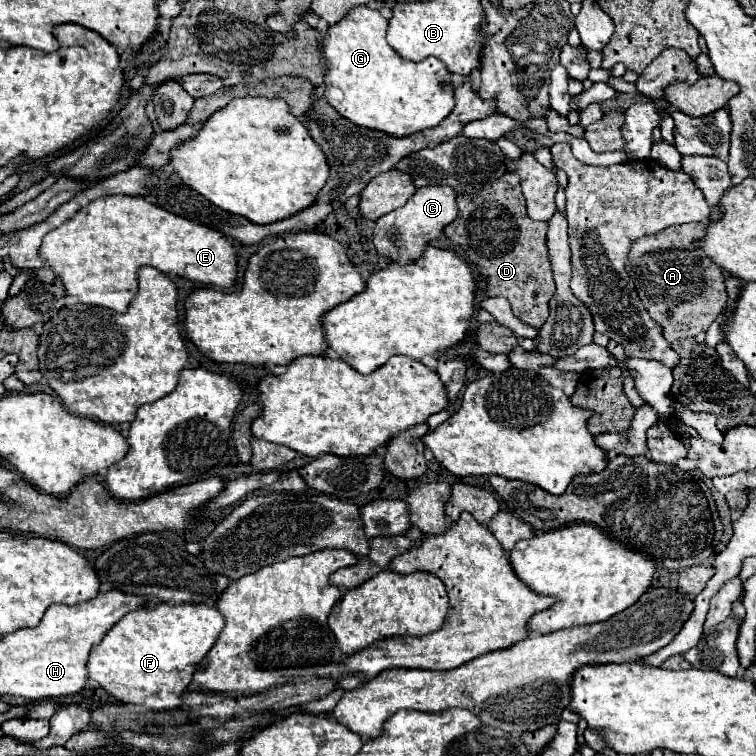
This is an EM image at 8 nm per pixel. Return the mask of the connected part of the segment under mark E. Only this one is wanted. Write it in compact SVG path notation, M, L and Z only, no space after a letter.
M105 196L97 198L85 208L79 208L71 220L63 222L59 228L45 234L39 248L39 258L55 272L63 282L65 294L73 294L83 304L103 306L113 312L125 312L129 300L137 292L137 270L141 266L153 266L165 274L183 276L193 282L229 288L237 278L237 260L233 246L219 232L205 228L203 224L175 216L145 198L135 196Z

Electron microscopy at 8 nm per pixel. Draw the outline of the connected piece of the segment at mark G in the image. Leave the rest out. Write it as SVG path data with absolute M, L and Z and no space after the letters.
M367 6L351 8L337 24L319 34L319 52L325 66L323 98L357 126L383 130L391 136L437 126L453 110L449 70L437 58L411 62L401 58L385 40L387 20Z

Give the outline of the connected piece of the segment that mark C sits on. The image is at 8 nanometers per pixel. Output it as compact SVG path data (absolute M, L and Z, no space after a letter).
M425 186L419 188L405 206L381 216L375 220L373 230L373 244L379 250L379 254L391 258L397 264L409 264L421 256L425 246L437 238L443 228L453 222L457 216L457 204L455 204L455 192L453 188L437 188L437 186Z

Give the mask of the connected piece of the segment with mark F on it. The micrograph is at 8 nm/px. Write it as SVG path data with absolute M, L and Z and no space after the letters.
M205 604L143 606L121 618L105 638L91 650L87 672L111 698L145 706L151 710L171 710L181 706L179 696L187 690L197 664L215 644L223 630L223 616Z

